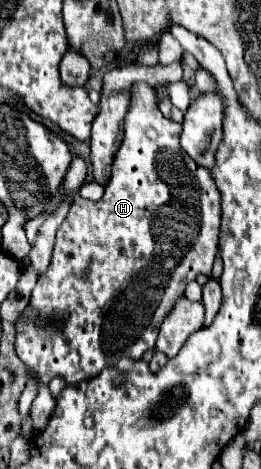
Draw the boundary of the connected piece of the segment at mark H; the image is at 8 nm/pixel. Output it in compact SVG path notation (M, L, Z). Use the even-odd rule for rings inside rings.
M134 84L132 86L132 100L130 100L130 108L126 114L126 124L124 124L124 138L122 144L112 160L112 178L104 188L104 196L100 198L100 202L88 202L80 196L74 196L74 202L70 206L70 212L66 216L66 220L62 222L62 226L58 228L56 234L56 246L54 246L54 254L52 254L52 262L48 266L48 270L38 278L38 284L32 292L30 298L30 306L34 306L36 310L44 312L44 314L62 314L66 318L64 330L56 330L56 328L40 328L32 322L24 322L18 320L16 330L16 352L20 356L20 360L34 370L40 378L54 378L54 376L62 376L68 384L72 382L82 382L84 378L94 378L96 374L100 374L100 370L104 366L112 366L112 362L116 362L116 358L122 356L130 356L134 360L140 360L140 356L146 350L154 350L156 338L158 338L158 330L162 320L168 316L168 312L172 310L174 302L178 298L184 296L184 288L188 282L196 280L198 274L206 274L210 276L214 258L216 258L216 246L218 246L218 228L220 228L220 194L212 182L210 170L204 166L198 166L192 158L188 158L188 154L184 154L184 150L180 148L180 132L182 132L182 124L176 124L168 118L164 118L156 106L156 92L148 86L148 84Z

